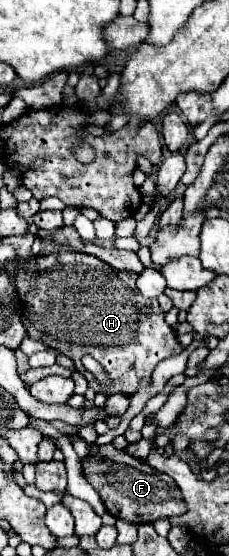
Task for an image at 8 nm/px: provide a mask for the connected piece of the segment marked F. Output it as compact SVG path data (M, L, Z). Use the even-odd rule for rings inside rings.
M112 444L100 446L96 454L90 454L86 462L82 462L86 480L94 486L94 490L100 494L106 510L120 520L132 522L132 524L152 524L160 518L180 516L186 512L186 504L182 500L180 488L174 484L174 480L162 472L156 472L142 460L130 456L124 450L116 450ZM106 454L110 460L100 460L98 456Z

